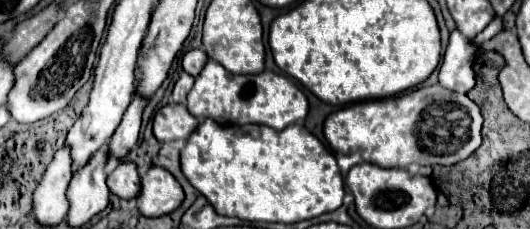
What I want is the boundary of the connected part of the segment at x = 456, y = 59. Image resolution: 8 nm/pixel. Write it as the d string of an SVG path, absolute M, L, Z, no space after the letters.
M496 18L488 24L476 38L468 38L454 30L450 34L450 44L446 48L442 66L440 66L440 84L454 92L468 92L476 84L476 72L472 70L472 62L478 54L478 48L496 36L502 30L502 20Z

